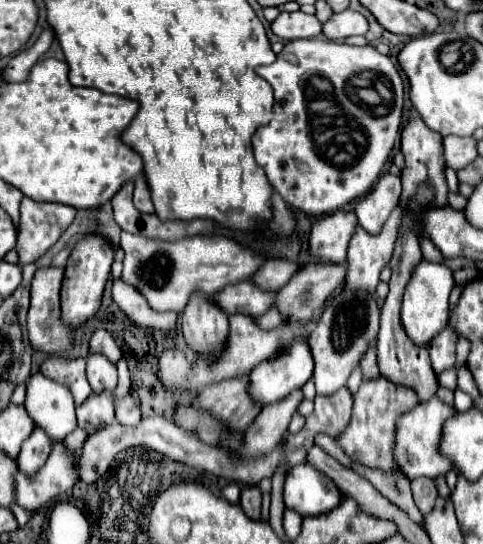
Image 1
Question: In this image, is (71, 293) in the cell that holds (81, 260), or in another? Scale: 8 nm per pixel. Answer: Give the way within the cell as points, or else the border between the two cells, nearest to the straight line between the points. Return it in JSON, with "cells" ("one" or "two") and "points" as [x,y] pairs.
{"cells":"one","points":[[80,279]]}

